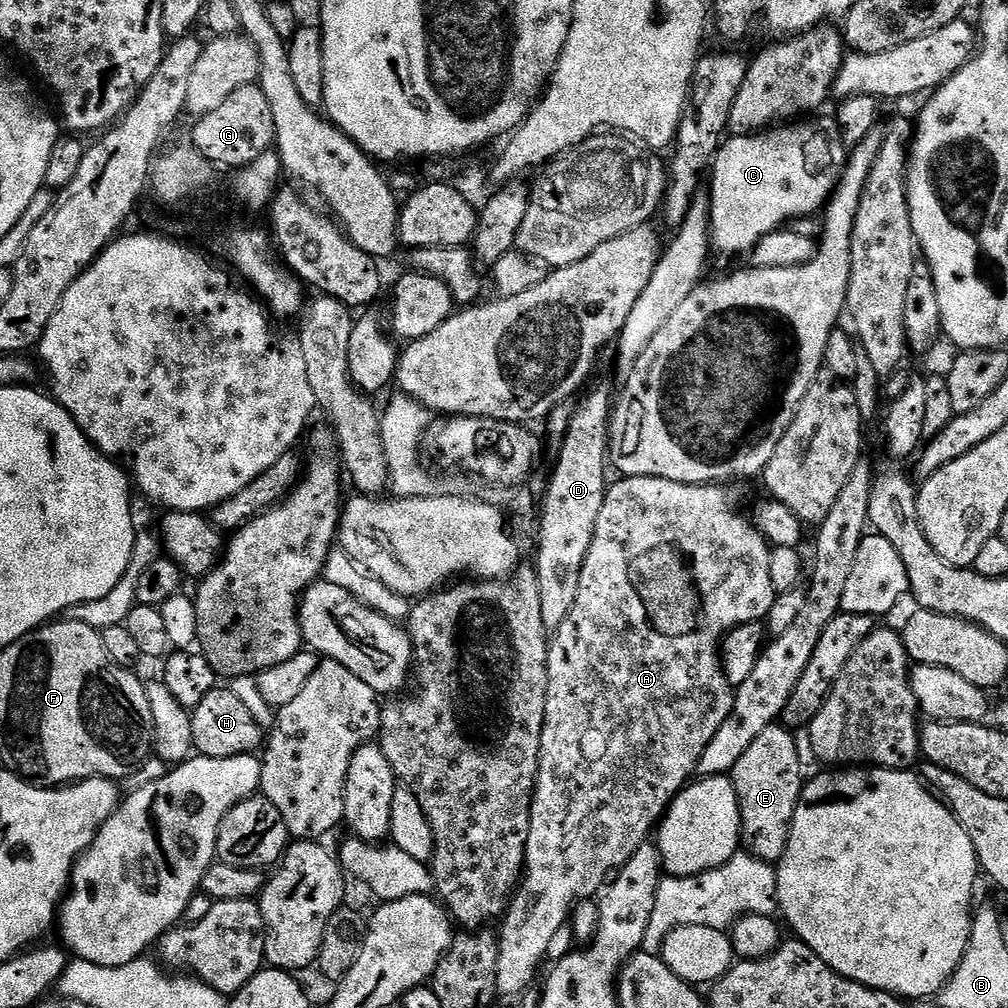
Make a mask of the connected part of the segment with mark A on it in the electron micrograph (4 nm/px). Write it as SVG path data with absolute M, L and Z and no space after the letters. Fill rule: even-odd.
M626 476L617 481L617 484L616 481L609 483L608 493L602 502L590 550L578 578L578 598L574 598L574 606L570 614L566 614L566 622L555 628L548 645L546 718L540 743L536 792L532 795L530 830L524 851L526 871L511 897L508 911L502 917L501 928L498 928L500 953L496 991L501 997L519 998L535 985L532 983L536 980L536 967L545 963L550 938L559 927L569 923L570 910L582 900L593 899L605 887L604 876L611 877L624 867L626 861L651 837L648 835L651 832L653 835L675 796L693 779L706 746L710 746L710 738L718 734L718 726L726 722L732 709L734 688L729 684L720 662L724 638L738 626L755 620L763 621L777 596L770 582L772 548L753 521L736 509L736 500L727 492L727 487L718 484L683 484L653 476Z

